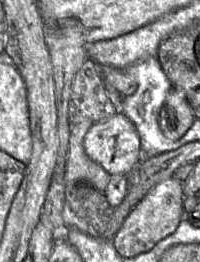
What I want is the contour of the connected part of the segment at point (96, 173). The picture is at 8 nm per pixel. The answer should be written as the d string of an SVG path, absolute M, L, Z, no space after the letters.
M91 120L74 124L71 129L65 182L67 188L78 183L87 183L104 193L111 175L85 152L84 137L93 126Z

